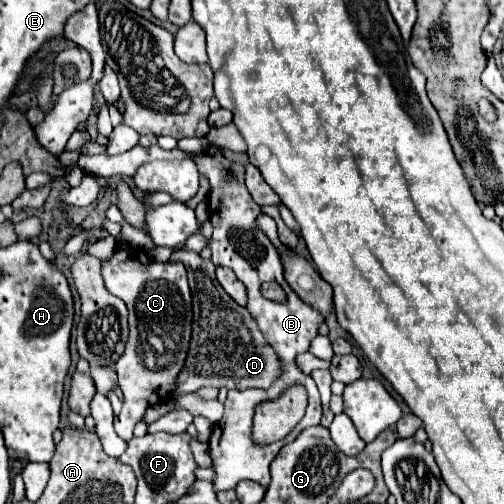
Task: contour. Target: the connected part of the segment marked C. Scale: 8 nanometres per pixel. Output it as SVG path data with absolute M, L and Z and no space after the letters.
M132 246L116 248L112 258L102 260L102 278L108 292L124 300L128 306L128 344L114 368L124 394L122 412L116 420L116 432L120 438L130 440L132 430L144 416L146 408L170 400L176 376L184 368L192 336L192 294L184 264L156 262L148 256L148 252Z

